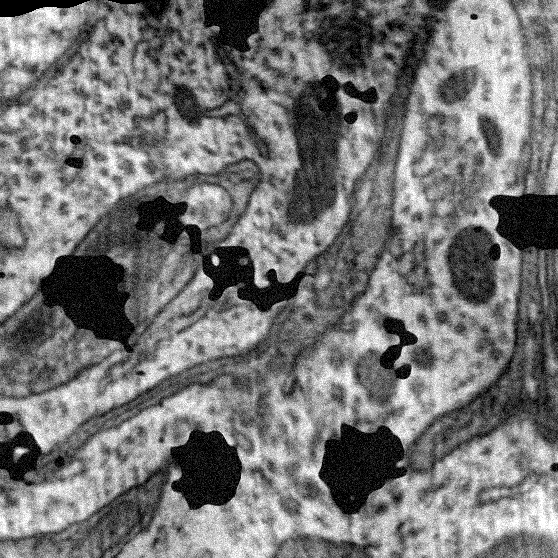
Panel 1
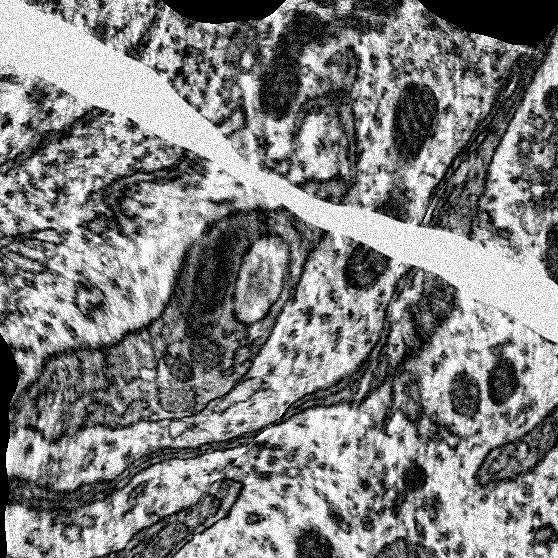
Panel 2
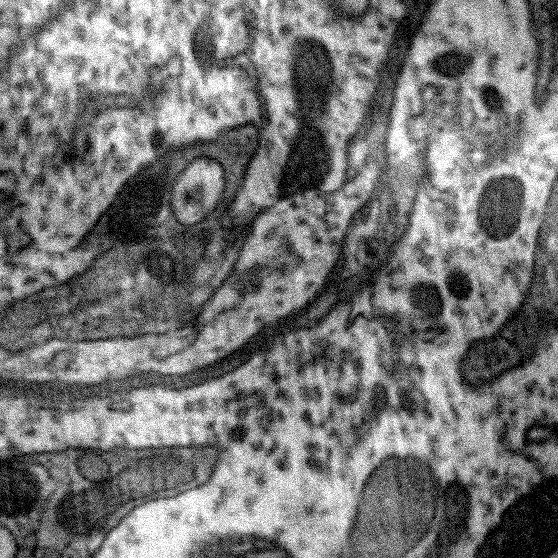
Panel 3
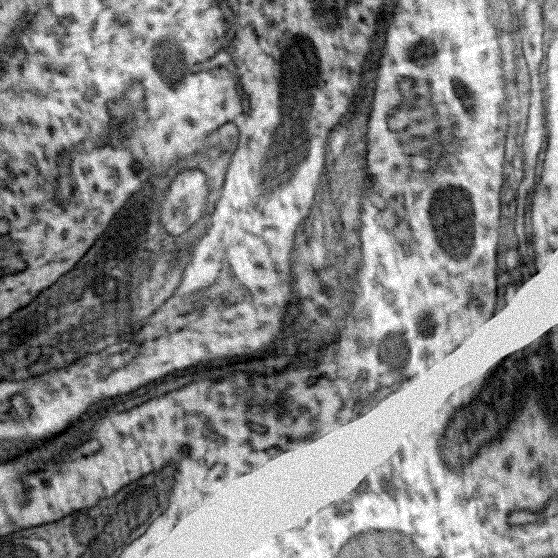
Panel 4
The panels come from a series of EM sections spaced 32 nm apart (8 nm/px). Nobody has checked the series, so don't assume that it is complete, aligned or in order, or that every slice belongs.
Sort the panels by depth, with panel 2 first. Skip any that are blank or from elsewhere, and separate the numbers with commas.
2, 3, 4, 1

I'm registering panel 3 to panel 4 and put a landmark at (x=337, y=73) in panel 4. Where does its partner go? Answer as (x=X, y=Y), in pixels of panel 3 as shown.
(x=351, y=80)

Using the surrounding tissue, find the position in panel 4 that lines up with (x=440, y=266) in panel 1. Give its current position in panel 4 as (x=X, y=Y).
(x=422, y=222)

